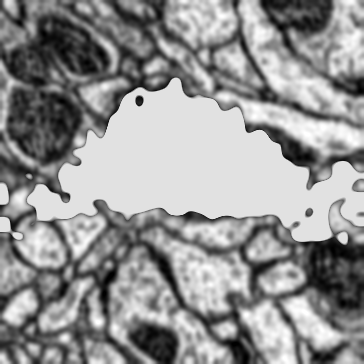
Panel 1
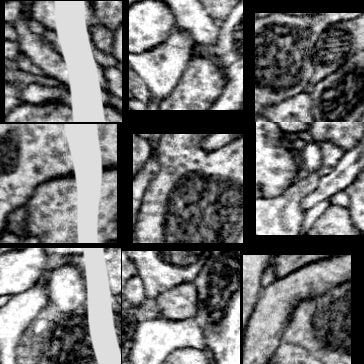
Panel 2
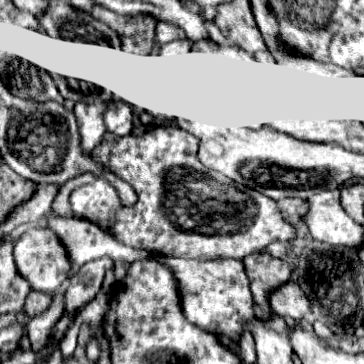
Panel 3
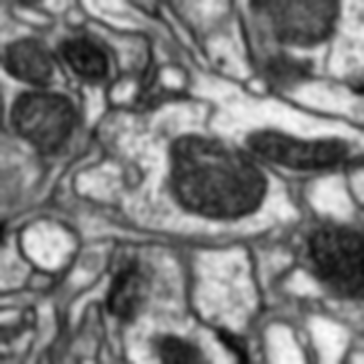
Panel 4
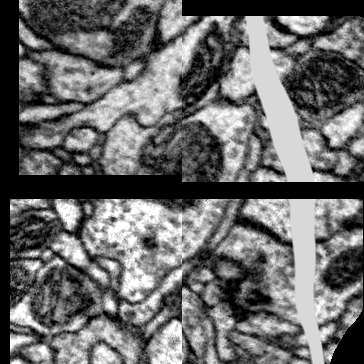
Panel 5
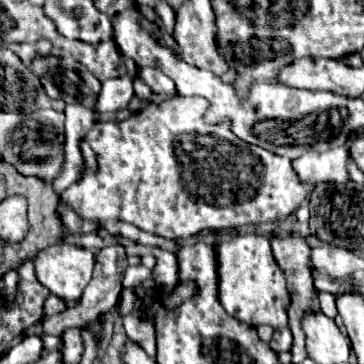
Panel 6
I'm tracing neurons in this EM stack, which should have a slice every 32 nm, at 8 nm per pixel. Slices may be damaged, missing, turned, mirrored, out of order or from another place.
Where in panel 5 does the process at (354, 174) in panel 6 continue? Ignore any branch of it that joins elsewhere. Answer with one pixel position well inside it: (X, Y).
(304, 44)

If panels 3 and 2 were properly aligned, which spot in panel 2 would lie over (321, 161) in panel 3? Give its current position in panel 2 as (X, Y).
(235, 334)

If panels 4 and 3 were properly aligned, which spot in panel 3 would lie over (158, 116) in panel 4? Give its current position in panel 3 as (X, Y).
(151, 143)

